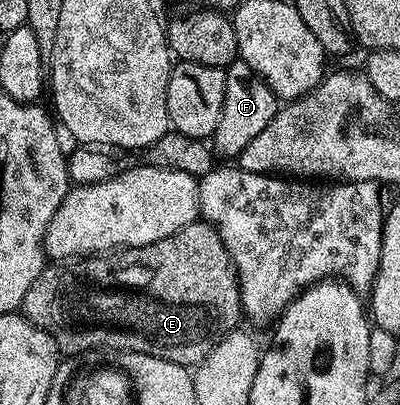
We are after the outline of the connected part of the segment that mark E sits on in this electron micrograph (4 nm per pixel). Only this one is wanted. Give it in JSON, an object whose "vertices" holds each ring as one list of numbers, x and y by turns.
{"vertices":[[205,221,184,225,172,237,164,237,152,245,51,262,43,266,40,277,24,293,20,311,28,322,52,337,63,356,82,355,85,351,131,351,148,353,187,369,203,363,222,339,239,330,238,322,244,319,238,271,228,249,224,249,220,233]]}

